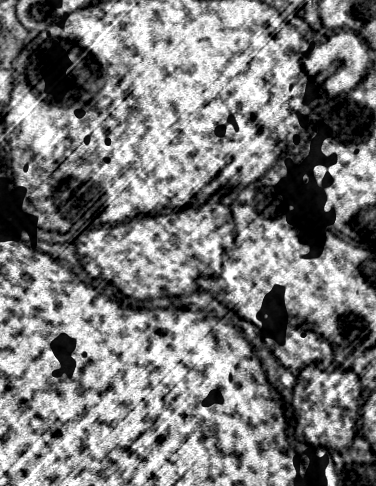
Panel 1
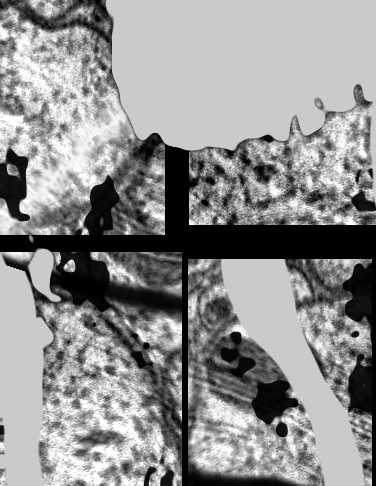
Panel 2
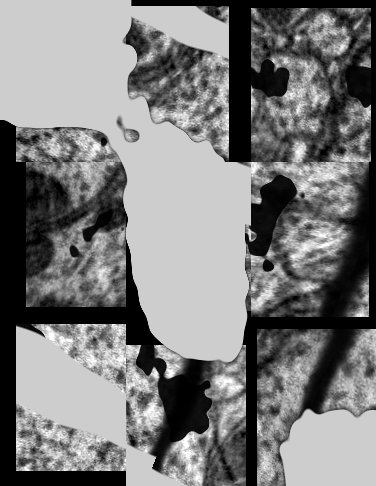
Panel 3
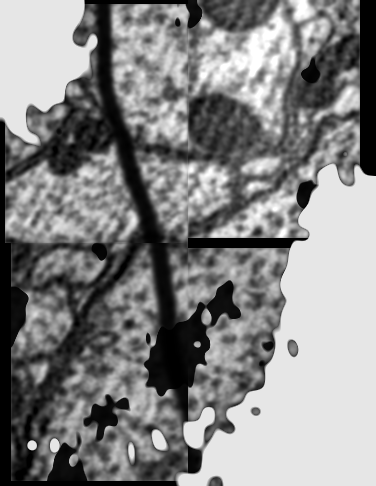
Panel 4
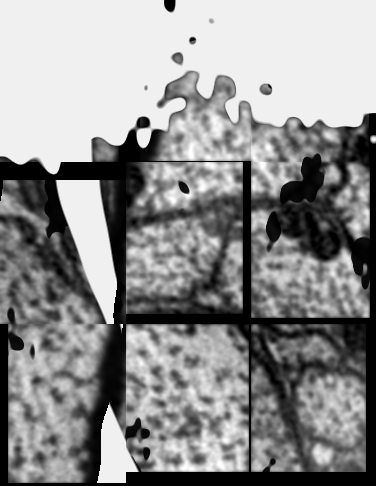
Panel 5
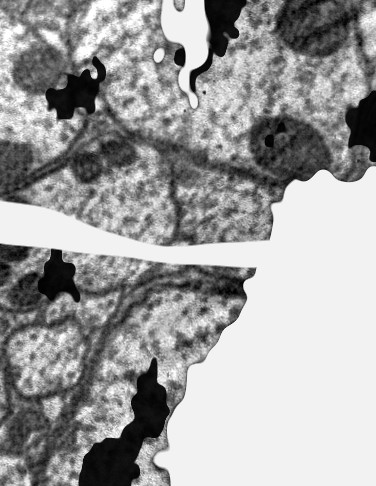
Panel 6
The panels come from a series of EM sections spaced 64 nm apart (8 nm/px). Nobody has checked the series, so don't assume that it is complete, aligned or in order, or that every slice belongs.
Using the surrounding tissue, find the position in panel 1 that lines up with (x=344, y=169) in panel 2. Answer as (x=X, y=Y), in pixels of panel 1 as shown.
(x=140, y=421)

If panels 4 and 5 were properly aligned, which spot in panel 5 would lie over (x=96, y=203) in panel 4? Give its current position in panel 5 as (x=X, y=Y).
(x=285, y=292)

